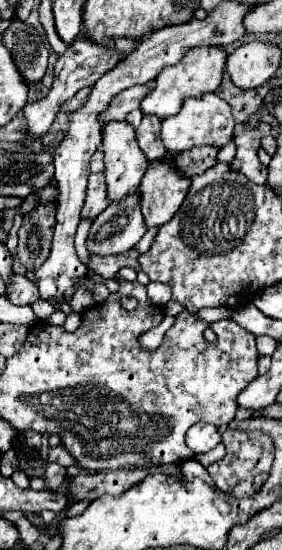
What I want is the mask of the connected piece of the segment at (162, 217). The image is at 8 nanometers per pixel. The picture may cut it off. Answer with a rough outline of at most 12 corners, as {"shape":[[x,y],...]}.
{"shape":[[171,159],[151,161],[139,187],[147,227],[181,207],[191,181]]}

